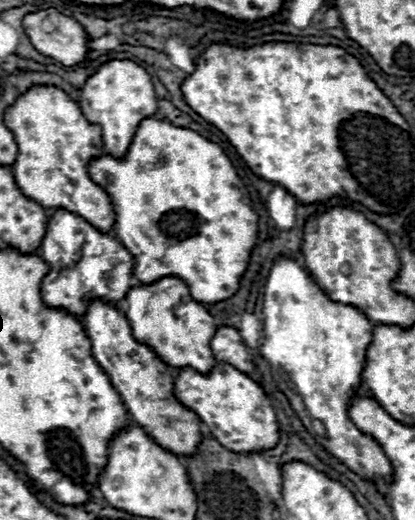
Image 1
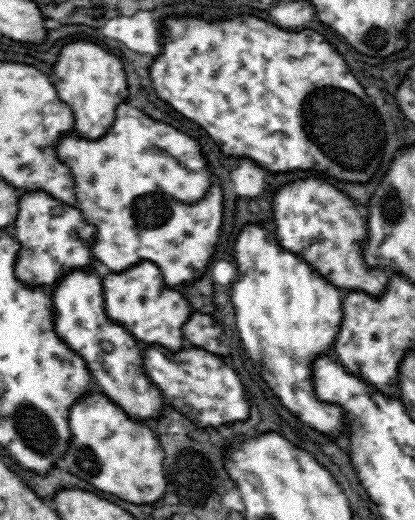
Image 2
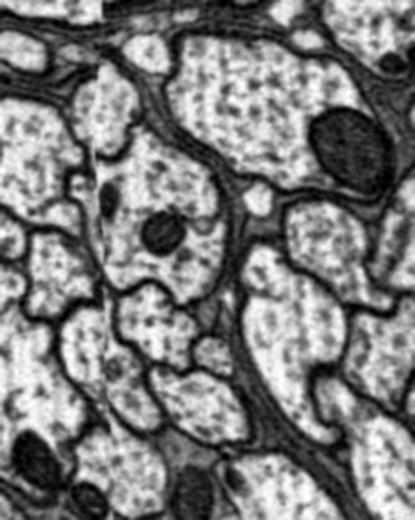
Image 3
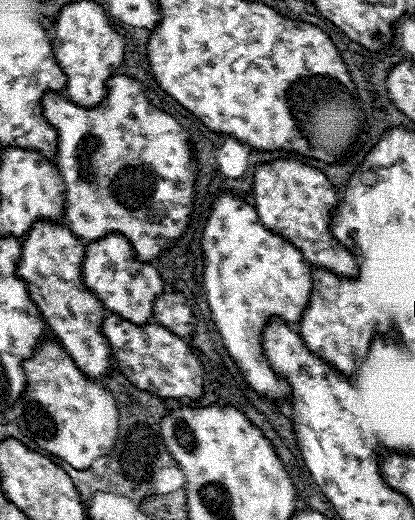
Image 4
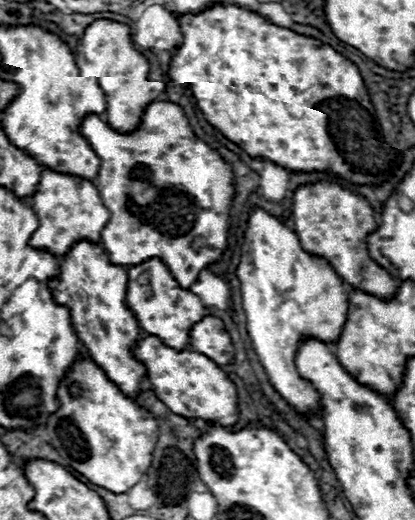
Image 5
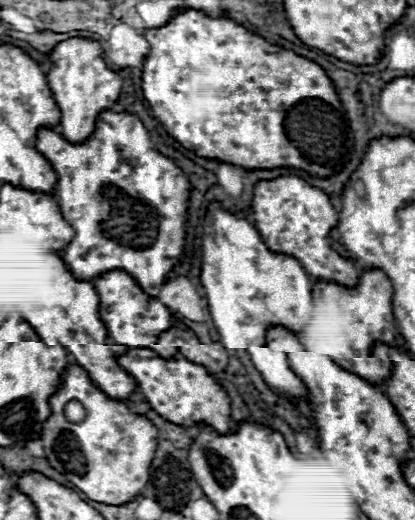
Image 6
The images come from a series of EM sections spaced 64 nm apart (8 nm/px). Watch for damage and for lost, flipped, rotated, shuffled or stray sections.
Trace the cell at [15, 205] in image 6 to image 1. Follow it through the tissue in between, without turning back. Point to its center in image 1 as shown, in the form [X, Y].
[85, 265]

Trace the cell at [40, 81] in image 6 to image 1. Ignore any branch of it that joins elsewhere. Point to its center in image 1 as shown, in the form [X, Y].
[56, 142]

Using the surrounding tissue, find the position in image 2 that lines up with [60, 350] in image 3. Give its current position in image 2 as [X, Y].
[49, 308]

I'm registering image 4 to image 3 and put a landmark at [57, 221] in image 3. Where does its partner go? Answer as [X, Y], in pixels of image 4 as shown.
[35, 147]

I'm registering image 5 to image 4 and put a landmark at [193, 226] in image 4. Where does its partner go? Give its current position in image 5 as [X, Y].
[236, 256]

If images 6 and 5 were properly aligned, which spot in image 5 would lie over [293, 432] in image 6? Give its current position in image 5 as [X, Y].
[292, 426]

